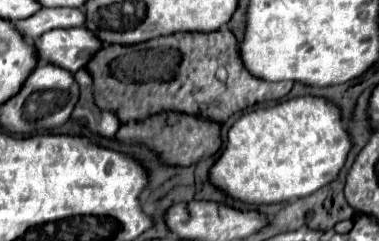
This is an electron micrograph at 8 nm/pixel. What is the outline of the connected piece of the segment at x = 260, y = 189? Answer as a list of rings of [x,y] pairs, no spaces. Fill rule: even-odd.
[[[296,97],[242,115],[228,129],[224,151],[212,165],[208,173],[208,181],[216,189],[224,191],[228,197],[242,201],[246,205],[286,203],[286,201],[306,197],[318,191],[320,187],[332,183],[346,161],[348,149],[350,149],[350,139],[348,133],[344,131],[340,109],[334,103],[320,97]]]

